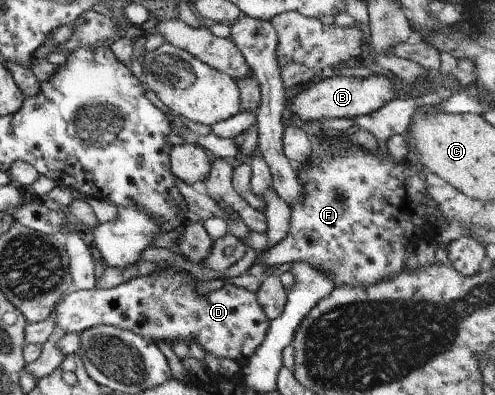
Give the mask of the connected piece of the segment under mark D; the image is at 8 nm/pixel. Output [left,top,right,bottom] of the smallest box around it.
[54,261,269,365]

